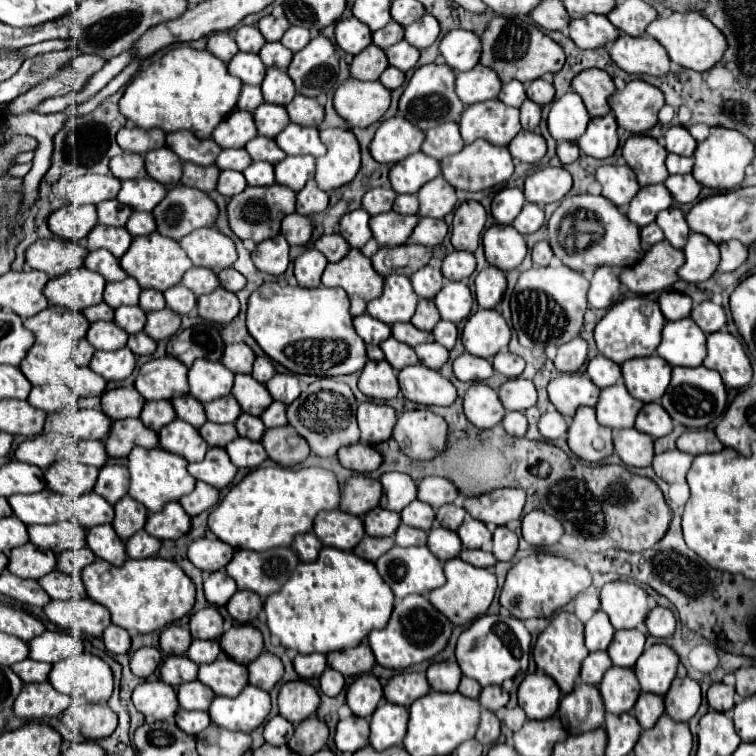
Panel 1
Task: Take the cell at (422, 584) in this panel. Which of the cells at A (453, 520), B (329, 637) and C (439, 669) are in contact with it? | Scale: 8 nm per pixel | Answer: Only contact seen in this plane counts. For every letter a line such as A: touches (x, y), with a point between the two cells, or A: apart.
A: apart
B: touches (385, 581)
C: apart

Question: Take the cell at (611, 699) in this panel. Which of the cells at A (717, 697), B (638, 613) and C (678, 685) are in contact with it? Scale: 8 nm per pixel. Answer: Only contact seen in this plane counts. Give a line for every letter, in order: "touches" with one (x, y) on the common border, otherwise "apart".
A: apart
B: apart
C: apart

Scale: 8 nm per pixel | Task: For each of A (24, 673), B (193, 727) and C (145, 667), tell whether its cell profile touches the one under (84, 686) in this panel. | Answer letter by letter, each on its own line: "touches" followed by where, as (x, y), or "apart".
A: touches (48, 672)
B: apart
C: apart

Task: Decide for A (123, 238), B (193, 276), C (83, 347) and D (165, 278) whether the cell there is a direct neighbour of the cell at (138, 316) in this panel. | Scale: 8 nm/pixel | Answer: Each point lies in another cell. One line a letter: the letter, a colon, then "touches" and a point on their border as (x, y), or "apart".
A: apart
B: apart
C: apart
D: apart

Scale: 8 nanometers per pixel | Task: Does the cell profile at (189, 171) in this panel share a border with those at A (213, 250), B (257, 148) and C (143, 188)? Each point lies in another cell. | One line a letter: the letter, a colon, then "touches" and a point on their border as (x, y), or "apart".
A: apart
B: apart
C: apart

